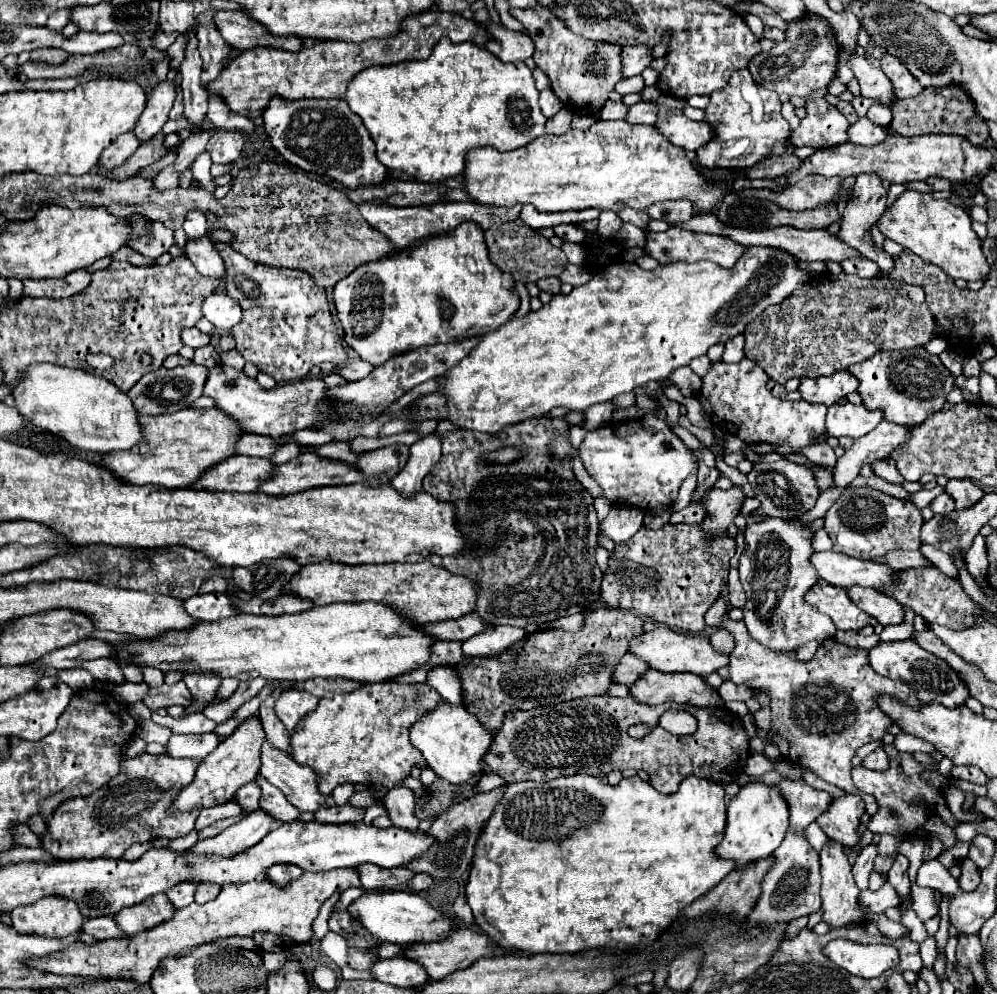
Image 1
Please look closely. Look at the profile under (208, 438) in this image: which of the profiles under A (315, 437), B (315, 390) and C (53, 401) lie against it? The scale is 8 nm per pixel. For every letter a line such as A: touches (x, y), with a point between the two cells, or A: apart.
A: apart
B: touches (230, 417)
C: touches (134, 444)

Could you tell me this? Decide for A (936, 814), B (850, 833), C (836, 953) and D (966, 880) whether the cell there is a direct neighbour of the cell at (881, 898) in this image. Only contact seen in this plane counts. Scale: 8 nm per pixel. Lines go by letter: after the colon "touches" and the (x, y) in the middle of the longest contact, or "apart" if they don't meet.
A: apart
B: apart
C: apart
D: apart

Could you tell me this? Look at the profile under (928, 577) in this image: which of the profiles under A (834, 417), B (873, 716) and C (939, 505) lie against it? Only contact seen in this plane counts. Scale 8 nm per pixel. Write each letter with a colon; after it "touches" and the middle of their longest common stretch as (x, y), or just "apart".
A: apart
B: apart
C: apart

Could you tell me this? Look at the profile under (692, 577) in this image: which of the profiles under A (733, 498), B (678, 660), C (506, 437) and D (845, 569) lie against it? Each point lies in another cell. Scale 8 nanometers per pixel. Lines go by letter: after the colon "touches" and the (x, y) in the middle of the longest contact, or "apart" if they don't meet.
A: touches (709, 538)
B: touches (679, 630)
C: touches (600, 586)
D: apart

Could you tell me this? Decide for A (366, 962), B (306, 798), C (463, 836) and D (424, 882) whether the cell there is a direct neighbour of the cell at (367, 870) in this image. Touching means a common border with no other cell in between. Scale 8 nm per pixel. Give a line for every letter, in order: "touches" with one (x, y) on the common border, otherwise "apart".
A: apart
B: apart
C: touches (409, 869)
D: touches (410, 879)

